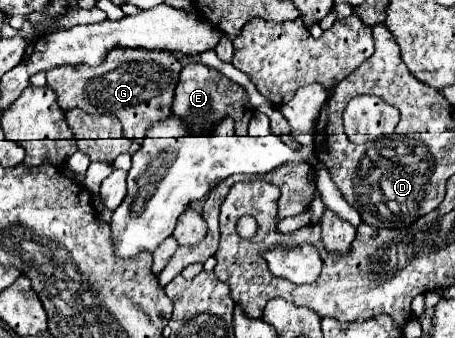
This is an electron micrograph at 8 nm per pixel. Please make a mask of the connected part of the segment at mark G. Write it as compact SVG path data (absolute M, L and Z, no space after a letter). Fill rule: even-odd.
M113 49L97 67L65 65L51 69L47 73L47 85L55 91L57 103L63 111L81 107L87 113L115 115L123 125L123 137L141 139L153 123L171 115L173 91L181 69L181 61L167 51Z

